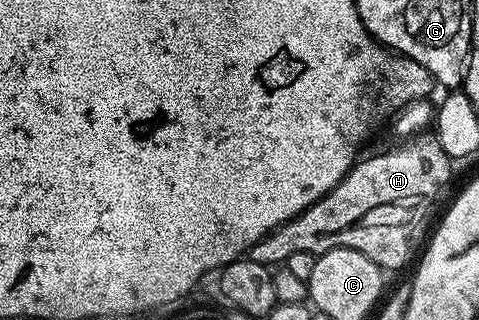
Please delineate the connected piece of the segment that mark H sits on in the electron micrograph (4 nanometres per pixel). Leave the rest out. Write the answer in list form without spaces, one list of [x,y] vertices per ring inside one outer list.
[[[420,134],[404,143],[407,144],[396,151],[383,151],[380,155],[369,156],[368,159],[360,158],[345,178],[336,187],[329,189],[329,193],[325,193],[325,197],[261,237],[261,241],[257,241],[247,250],[246,258],[274,268],[276,265],[286,264],[293,253],[313,253],[318,257],[333,249],[353,249],[357,253],[365,253],[365,257],[369,257],[369,261],[376,263],[384,272],[401,270],[411,259],[411,243],[407,240],[411,231],[407,227],[413,226],[430,209],[439,190],[450,181],[453,166],[452,158],[430,134]]]

